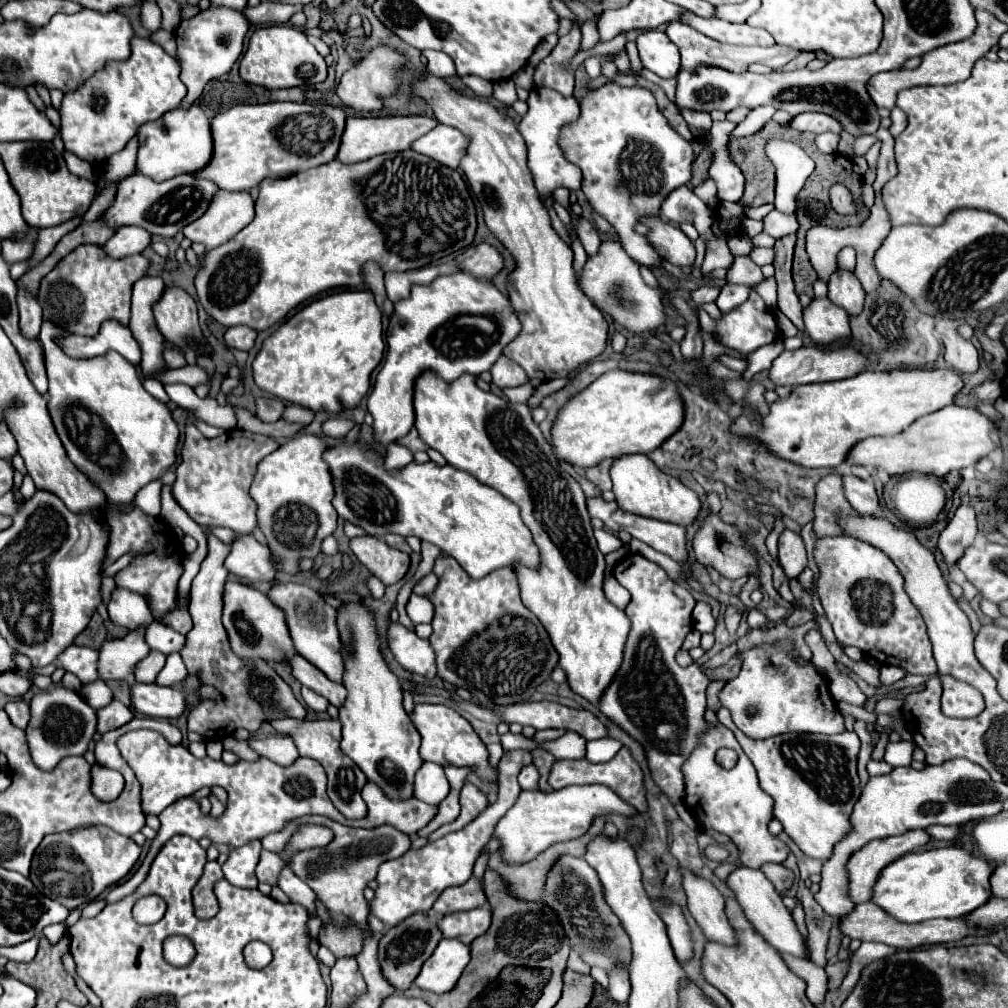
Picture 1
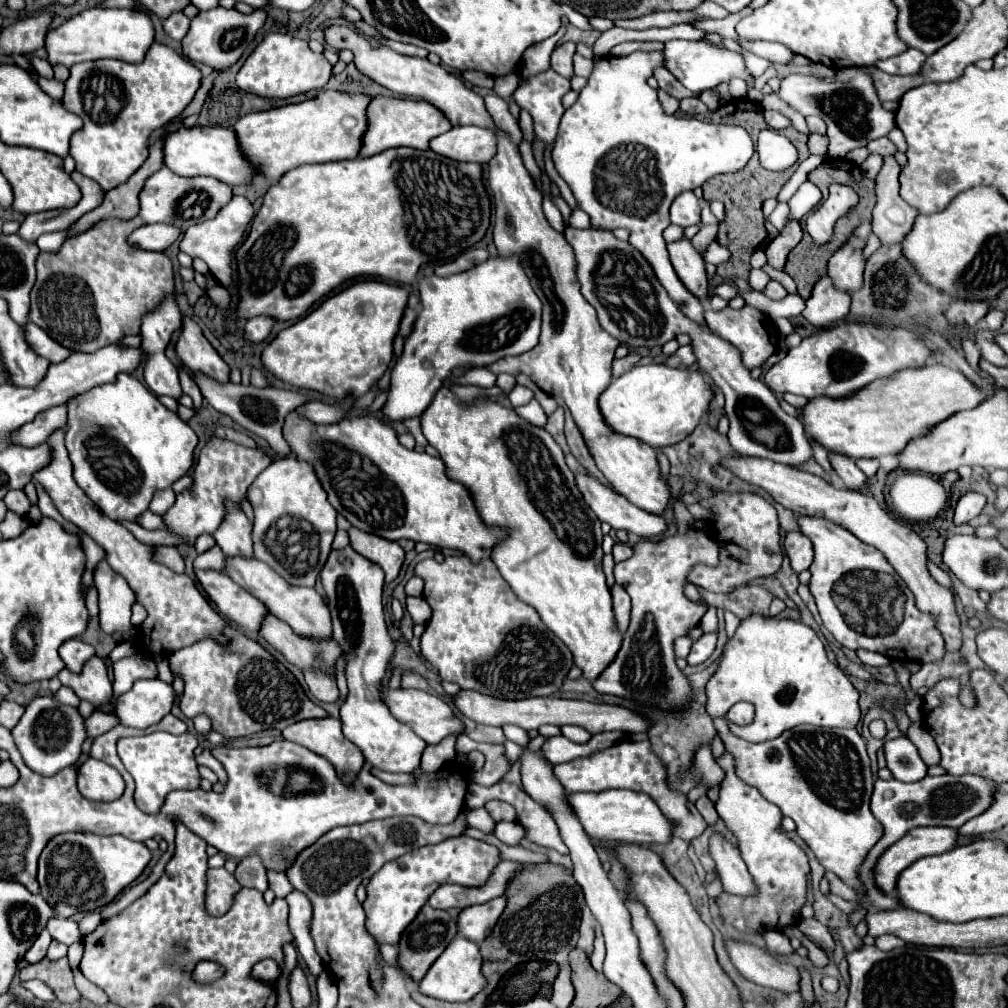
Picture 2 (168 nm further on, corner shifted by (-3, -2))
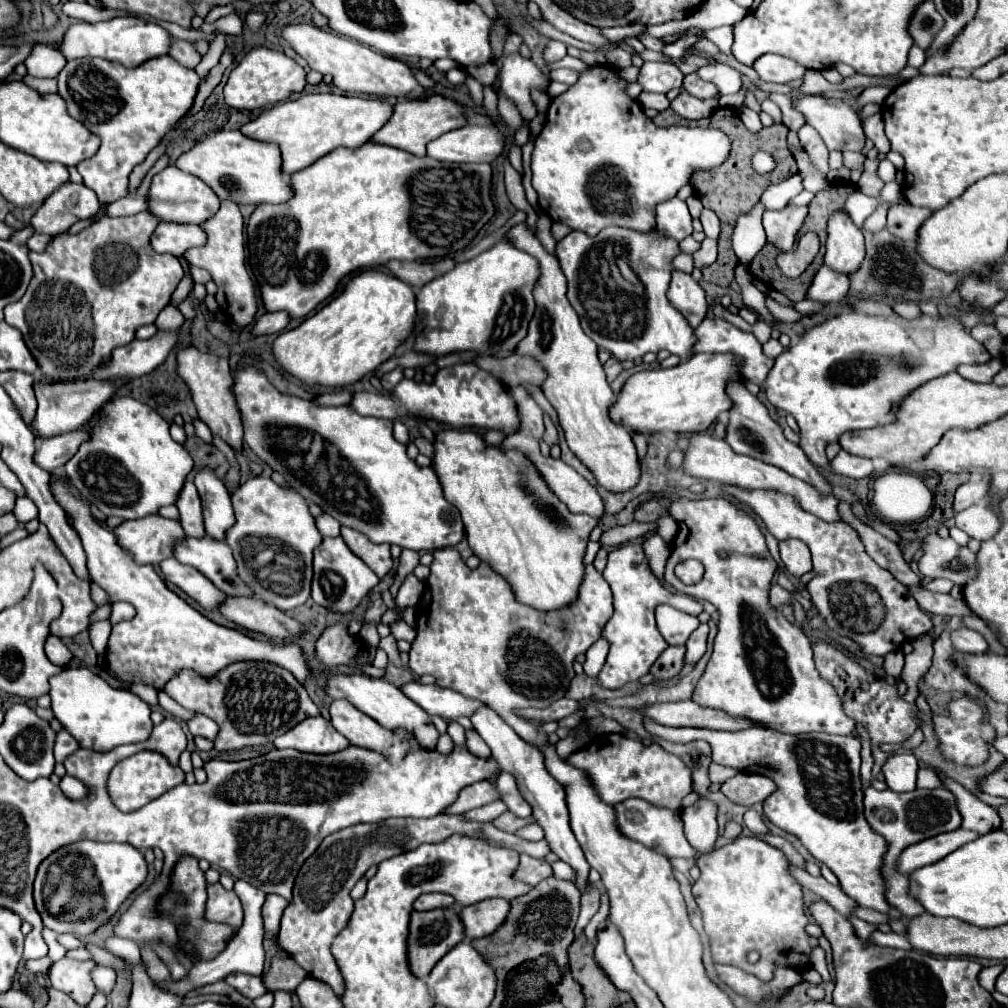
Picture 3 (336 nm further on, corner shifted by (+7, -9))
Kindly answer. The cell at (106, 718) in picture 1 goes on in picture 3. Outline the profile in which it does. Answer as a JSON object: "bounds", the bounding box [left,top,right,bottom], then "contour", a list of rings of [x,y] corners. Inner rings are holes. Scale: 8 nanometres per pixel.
{"bounds":[54,730,78,762],"contour":[[[62,730],[56,734],[56,744],[54,744],[54,758],[56,762],[64,762],[74,750],[78,750],[78,742],[74,736],[70,736],[70,732]]]}

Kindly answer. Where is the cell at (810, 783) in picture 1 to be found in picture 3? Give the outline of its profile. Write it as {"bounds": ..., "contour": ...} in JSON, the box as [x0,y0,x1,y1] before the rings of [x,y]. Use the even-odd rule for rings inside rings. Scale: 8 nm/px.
{"bounds":[644,720,890,912],"contour":[[[652,720],[644,722],[644,728],[654,738],[664,738],[668,742],[686,744],[690,740],[706,740],[712,746],[712,760],[716,764],[736,768],[742,772],[762,774],[774,780],[776,790],[762,802],[764,816],[776,824],[778,828],[794,834],[806,850],[814,856],[818,864],[826,864],[836,878],[842,882],[842,890],[854,898],[860,906],[874,908],[878,912],[890,912],[890,904],[884,898],[884,884],[880,880],[880,864],[882,854],[886,852],[886,842],[878,836],[864,818],[864,794],[862,794],[862,778],[860,778],[860,740],[856,736],[834,736],[834,734],[782,734],[764,728],[748,728],[740,732],[722,732],[708,728],[670,728],[660,726]]]}

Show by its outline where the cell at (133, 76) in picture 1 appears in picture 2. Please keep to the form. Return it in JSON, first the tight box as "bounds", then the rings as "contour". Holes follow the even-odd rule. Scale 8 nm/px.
{"bounds":[62,43,202,191],"contour":[[[154,43],[146,59],[138,65],[118,59],[98,59],[70,67],[62,101],[84,121],[84,129],[70,143],[76,169],[98,181],[104,191],[126,183],[146,161],[150,135],[184,111],[194,99],[200,79],[202,73],[192,61],[162,43]]]}

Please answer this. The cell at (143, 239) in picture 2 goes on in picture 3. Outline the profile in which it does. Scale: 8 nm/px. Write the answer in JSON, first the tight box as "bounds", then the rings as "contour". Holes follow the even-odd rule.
{"bounds":[150,222,206,256],"contour":[[[160,222],[150,238],[150,246],[160,254],[182,256],[192,246],[202,246],[206,242],[206,234],[200,226],[192,224],[168,224]]]}

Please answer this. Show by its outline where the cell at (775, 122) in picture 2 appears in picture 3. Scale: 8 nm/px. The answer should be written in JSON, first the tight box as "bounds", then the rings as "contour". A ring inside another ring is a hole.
{"bounds":[738,106,762,132],"contour":[[[742,106],[742,108],[738,110],[738,114],[740,114],[742,122],[746,124],[746,128],[748,128],[750,132],[758,132],[758,130],[762,128],[762,122],[760,122],[760,116],[758,116],[758,112],[754,112],[754,110],[748,110],[746,106]]]}

